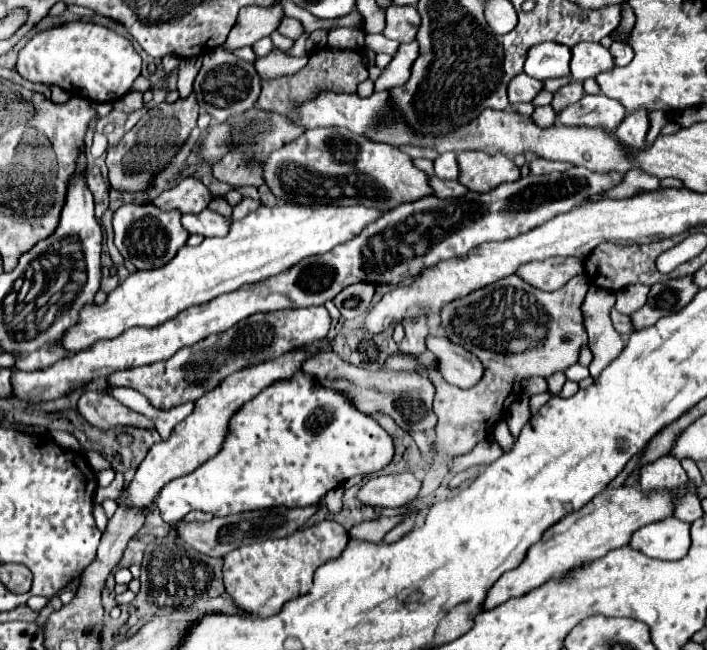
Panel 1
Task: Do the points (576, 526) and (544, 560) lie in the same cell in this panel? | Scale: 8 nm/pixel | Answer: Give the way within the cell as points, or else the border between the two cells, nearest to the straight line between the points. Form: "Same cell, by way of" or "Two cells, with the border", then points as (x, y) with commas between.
Same cell, by way of (566, 547)

